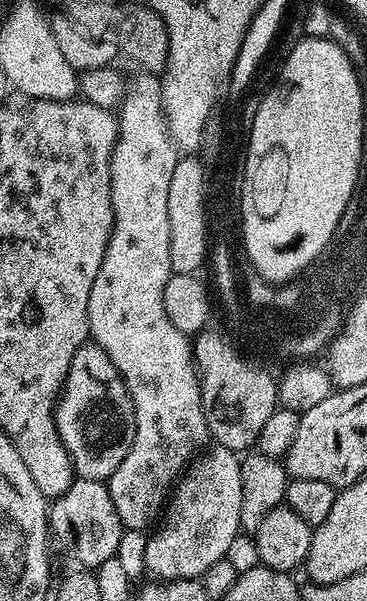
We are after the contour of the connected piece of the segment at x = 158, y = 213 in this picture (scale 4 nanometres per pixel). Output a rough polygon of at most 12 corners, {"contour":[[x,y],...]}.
{"contour":[[161,79],[116,116],[114,229],[89,339],[128,386],[132,446],[108,481],[146,530],[208,433],[191,337],[168,322]]}

